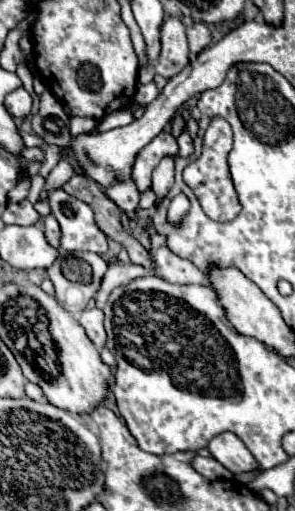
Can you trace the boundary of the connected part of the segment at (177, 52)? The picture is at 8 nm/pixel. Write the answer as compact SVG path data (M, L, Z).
M168 17L160 33L162 33L162 39L160 39L162 51L160 51L157 64L152 69L153 75L174 77L190 63L186 31L184 31L184 25L176 17Z

